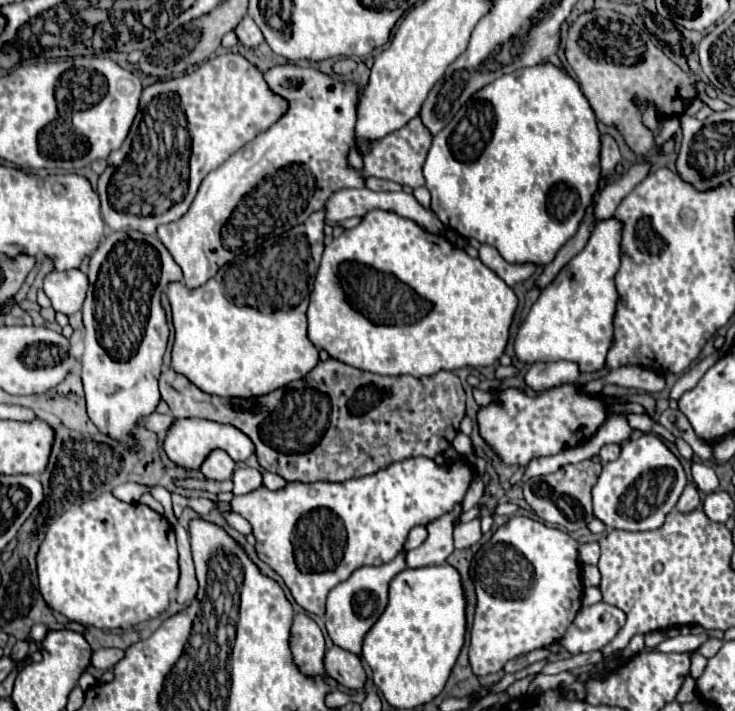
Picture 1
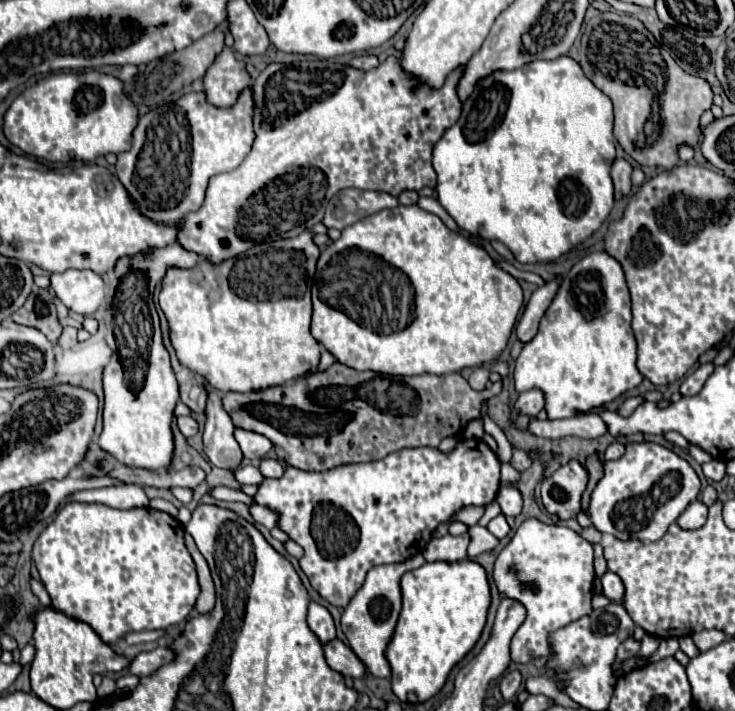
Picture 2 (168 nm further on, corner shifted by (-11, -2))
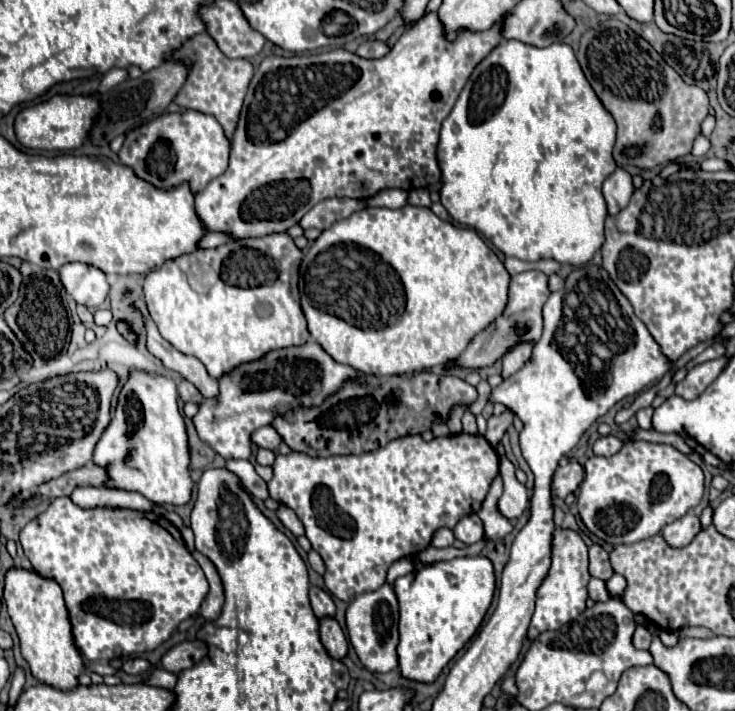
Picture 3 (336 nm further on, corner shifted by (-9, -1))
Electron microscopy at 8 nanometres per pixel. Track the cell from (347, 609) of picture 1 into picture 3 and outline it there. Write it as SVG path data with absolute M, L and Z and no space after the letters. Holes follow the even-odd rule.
M383 583L375 591L367 591L357 595L345 613L345 623L347 623L347 633L353 649L357 651L361 663L371 671L371 673L389 673L397 669L397 619L399 619L399 607L397 607L397 597L395 591L389 583Z

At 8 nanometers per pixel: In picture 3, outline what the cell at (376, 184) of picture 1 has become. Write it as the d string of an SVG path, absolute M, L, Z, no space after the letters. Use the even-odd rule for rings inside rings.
M413 189L409 193L409 199L407 199L411 205L421 205L421 207L429 207L431 205L431 199L429 199L429 191L427 189Z

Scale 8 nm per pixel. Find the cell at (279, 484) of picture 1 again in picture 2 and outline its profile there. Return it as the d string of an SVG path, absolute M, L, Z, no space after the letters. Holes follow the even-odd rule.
M263 458L261 464L259 464L259 472L261 472L265 478L279 478L279 476L283 476L283 466L281 466L279 460Z

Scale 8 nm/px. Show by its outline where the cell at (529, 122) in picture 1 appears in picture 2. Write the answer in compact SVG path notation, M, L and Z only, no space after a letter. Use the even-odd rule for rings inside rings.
M559 56L555 60L535 60L517 70L495 70L489 76L481 78L475 84L473 94L465 100L459 120L445 130L441 140L433 148L433 166L437 172L437 200L451 214L457 226L473 236L483 240L503 242L521 264L537 262L555 262L573 246L585 242L593 232L601 228L605 218L613 208L613 182L611 182L611 164L615 160L615 138L613 138L613 106L611 100L591 84L583 74L581 66L571 56Z

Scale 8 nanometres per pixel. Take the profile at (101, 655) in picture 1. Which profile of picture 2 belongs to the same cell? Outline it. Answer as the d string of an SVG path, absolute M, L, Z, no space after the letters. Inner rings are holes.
M159 646L151 652L141 652L131 664L129 664L129 672L135 676L151 676L155 674L161 666L169 664L175 660L175 650L167 648L167 646Z

